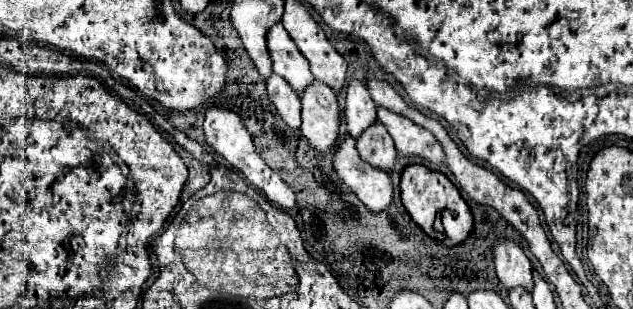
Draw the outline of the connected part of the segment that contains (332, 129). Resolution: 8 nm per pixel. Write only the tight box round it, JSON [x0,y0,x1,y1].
[301,79,339,153]

